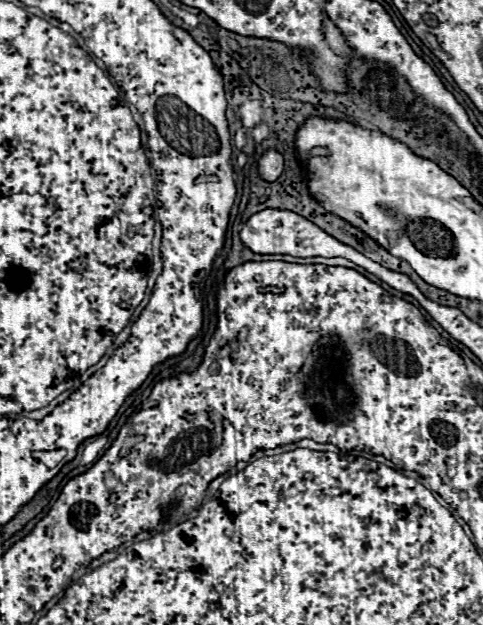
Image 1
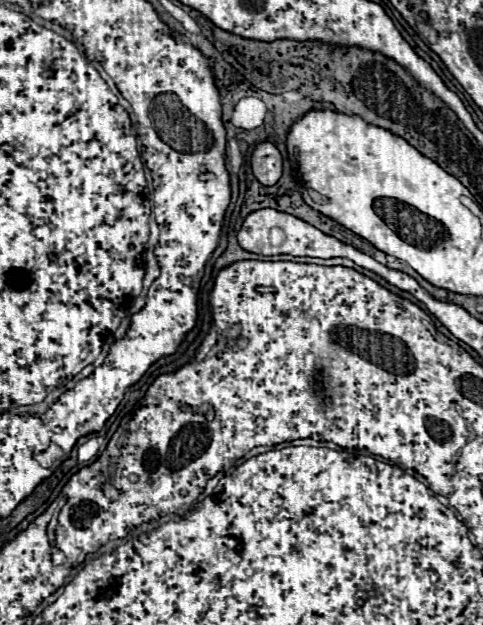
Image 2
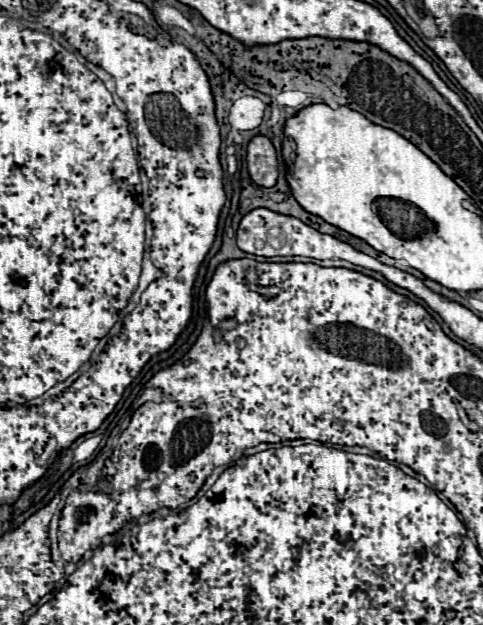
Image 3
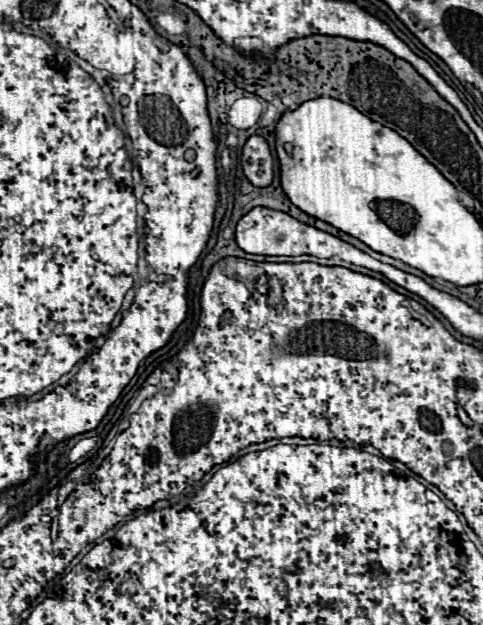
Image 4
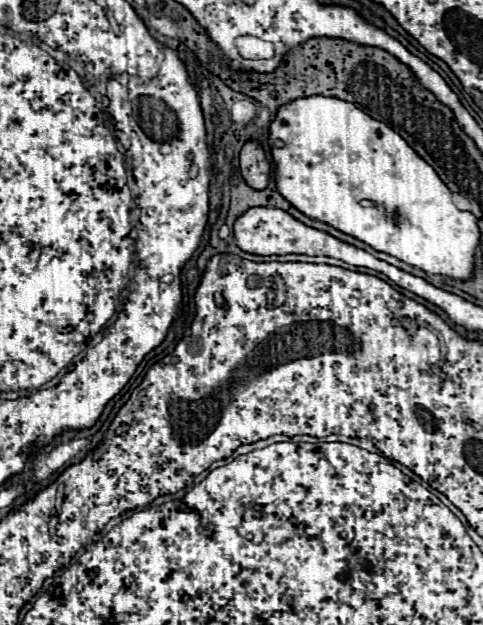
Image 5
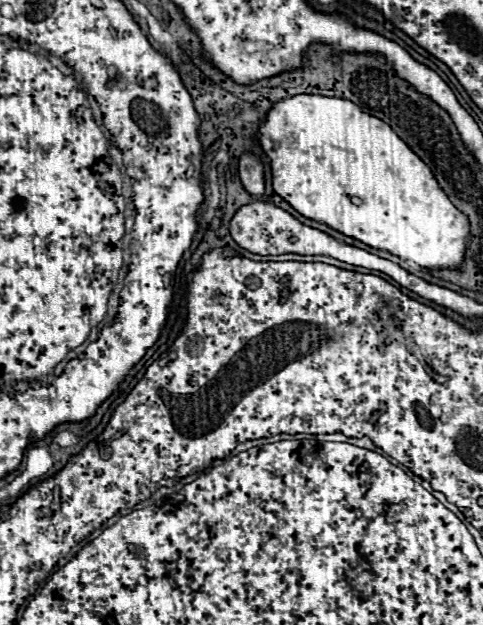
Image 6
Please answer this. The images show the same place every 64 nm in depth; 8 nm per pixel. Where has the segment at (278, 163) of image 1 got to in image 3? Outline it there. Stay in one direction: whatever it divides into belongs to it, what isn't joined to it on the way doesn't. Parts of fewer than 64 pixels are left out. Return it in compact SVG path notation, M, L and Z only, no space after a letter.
M254 136L248 144L246 166L258 186L274 186L278 178L278 160L272 142L266 136Z

